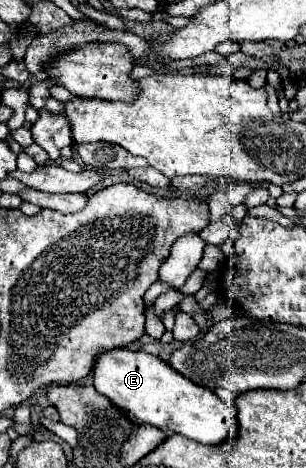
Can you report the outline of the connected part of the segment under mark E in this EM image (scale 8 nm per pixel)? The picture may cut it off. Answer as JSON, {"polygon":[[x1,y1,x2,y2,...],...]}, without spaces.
{"polygon":[[101,351,93,365,93,385,101,395,109,397,137,421,179,433,205,445,217,445,231,439,237,427,235,405,223,403,213,391,195,385,169,367,169,363,145,351]]}

